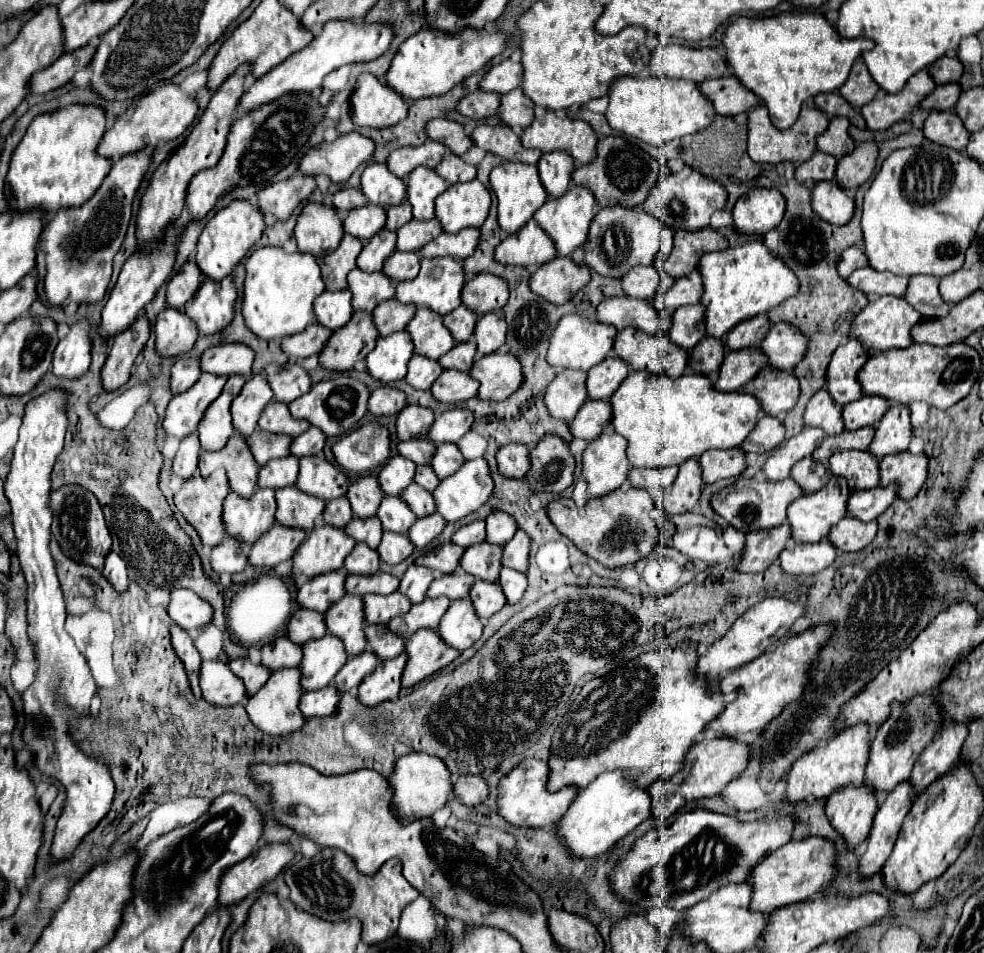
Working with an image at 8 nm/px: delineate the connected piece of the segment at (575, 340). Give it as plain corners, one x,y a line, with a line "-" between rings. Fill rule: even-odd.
565,315
561,317
557,329
551,335
551,345
547,351
547,361
557,367
557,369
581,369
581,371
589,371
591,367
595,367
597,363
601,363
615,345
615,337
617,337
617,329
613,325
603,325
599,321
587,321
581,315

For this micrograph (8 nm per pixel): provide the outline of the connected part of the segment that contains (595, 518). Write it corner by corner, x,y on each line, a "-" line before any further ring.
619,487
601,499
599,497
589,499
583,509
579,509
573,499
563,499
563,497
555,499
549,503
547,513
549,519
555,523
555,527
565,537
569,537
579,551
593,557
607,569
617,569
617,567
633,565
639,559
645,559
655,549
661,535
665,539
675,535
675,525
671,525
671,521
667,521
663,529
657,527
655,519
651,517
653,509
655,503
649,491
635,487
627,487
627,489

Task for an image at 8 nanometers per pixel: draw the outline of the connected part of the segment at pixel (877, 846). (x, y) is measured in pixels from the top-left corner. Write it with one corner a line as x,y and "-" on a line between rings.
905,781
903,785
897,785
887,797
885,803
881,803
873,829
869,833
867,851
861,855
861,875
869,877
873,873
879,873
887,857
891,855
891,849
897,841
897,835
901,831
903,819
911,811
911,781

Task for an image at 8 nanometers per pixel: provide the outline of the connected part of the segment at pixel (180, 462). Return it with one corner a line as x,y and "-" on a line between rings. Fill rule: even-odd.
191,433
191,437
181,439
179,451
177,451
175,461
173,461
173,473
181,475
183,479
193,477
199,469
199,465
197,465
199,463
199,451
201,451
201,445
199,445
197,433

